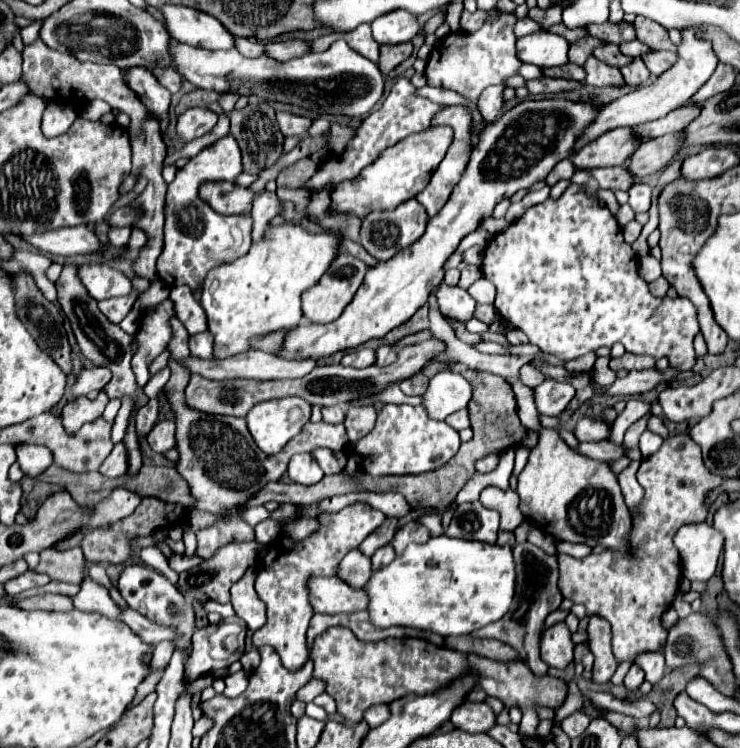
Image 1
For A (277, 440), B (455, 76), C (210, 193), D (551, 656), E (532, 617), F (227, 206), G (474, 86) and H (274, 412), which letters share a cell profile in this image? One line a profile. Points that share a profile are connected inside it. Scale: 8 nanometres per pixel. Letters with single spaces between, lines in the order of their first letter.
A H
B G
C F
D
E

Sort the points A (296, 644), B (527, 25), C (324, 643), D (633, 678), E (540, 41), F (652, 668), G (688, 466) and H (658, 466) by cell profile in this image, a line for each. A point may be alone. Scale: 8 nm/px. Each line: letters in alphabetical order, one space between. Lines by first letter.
A
B
C
D
E
F
G H

